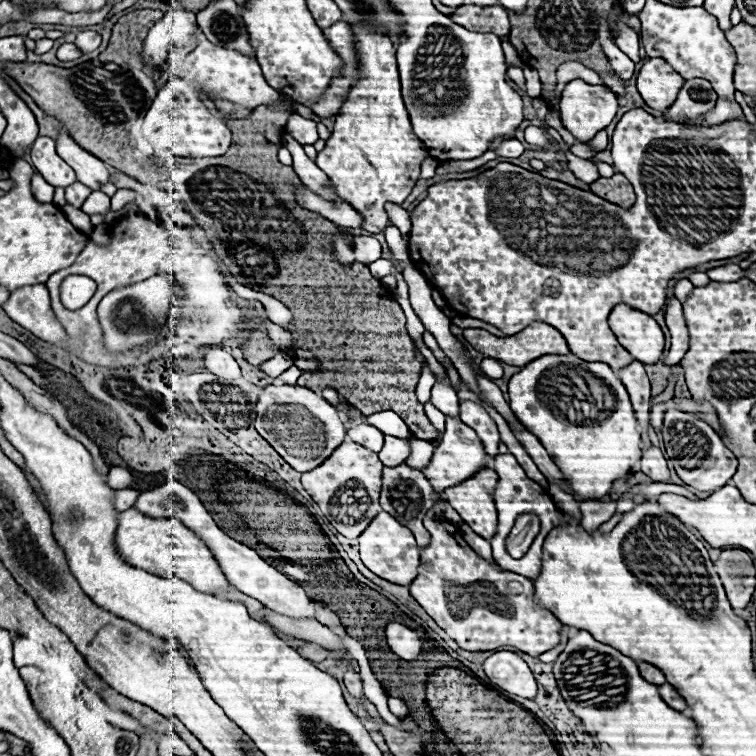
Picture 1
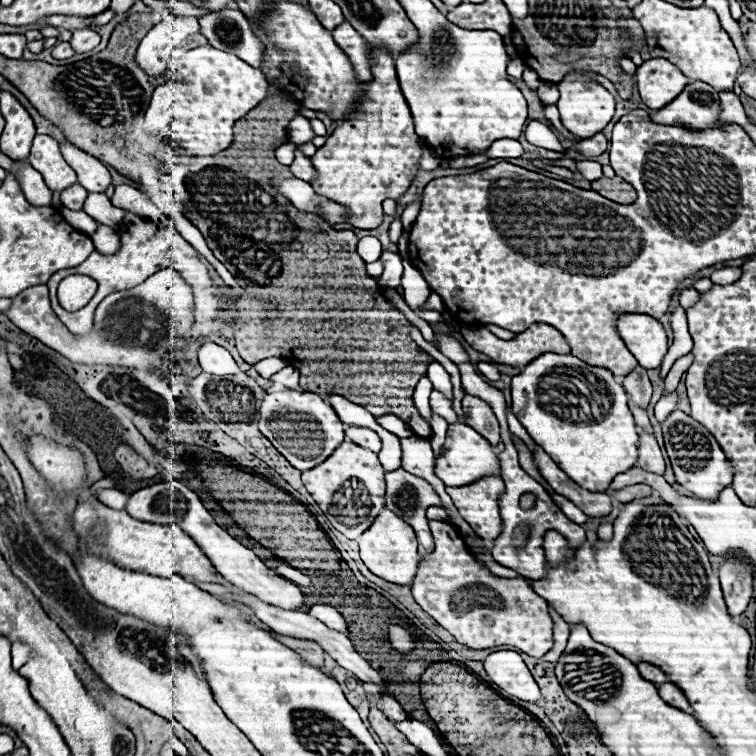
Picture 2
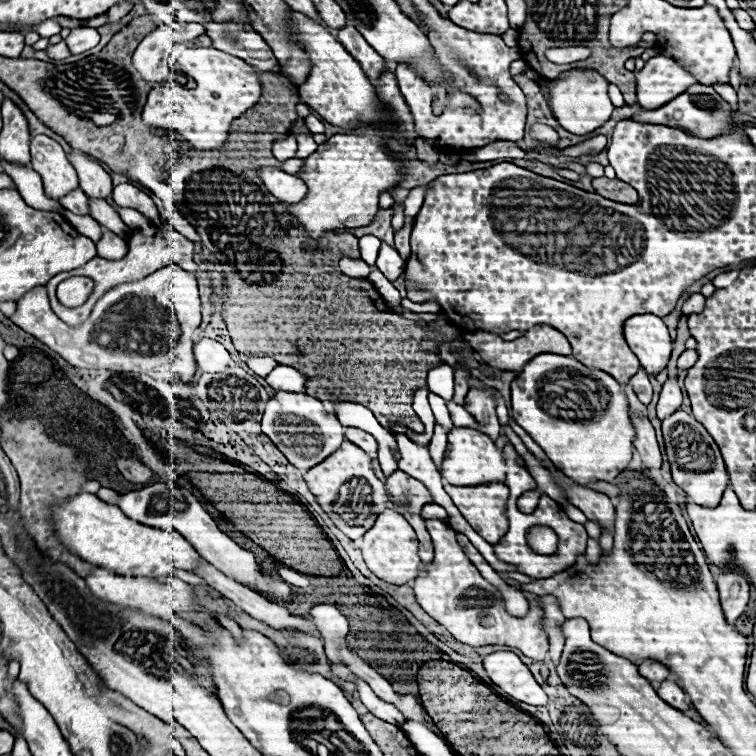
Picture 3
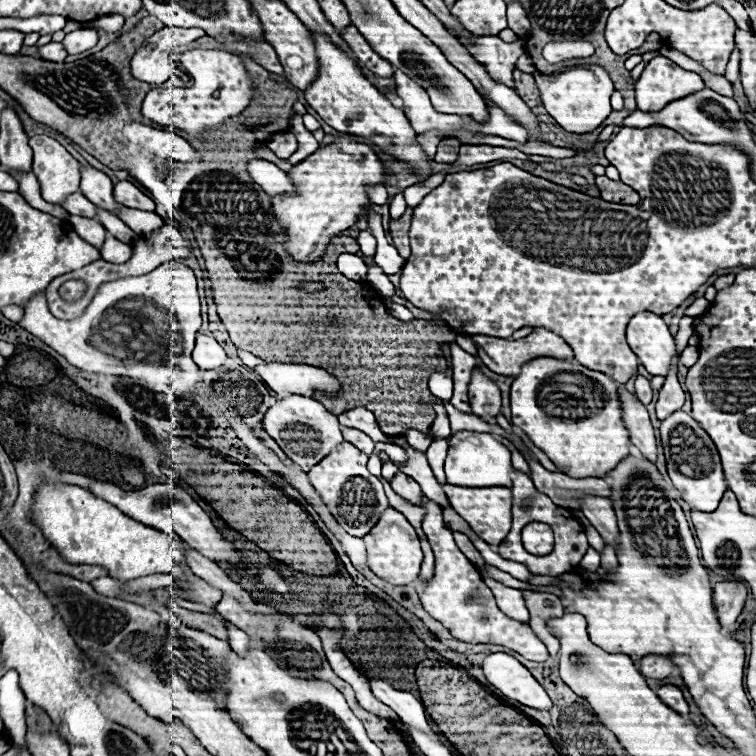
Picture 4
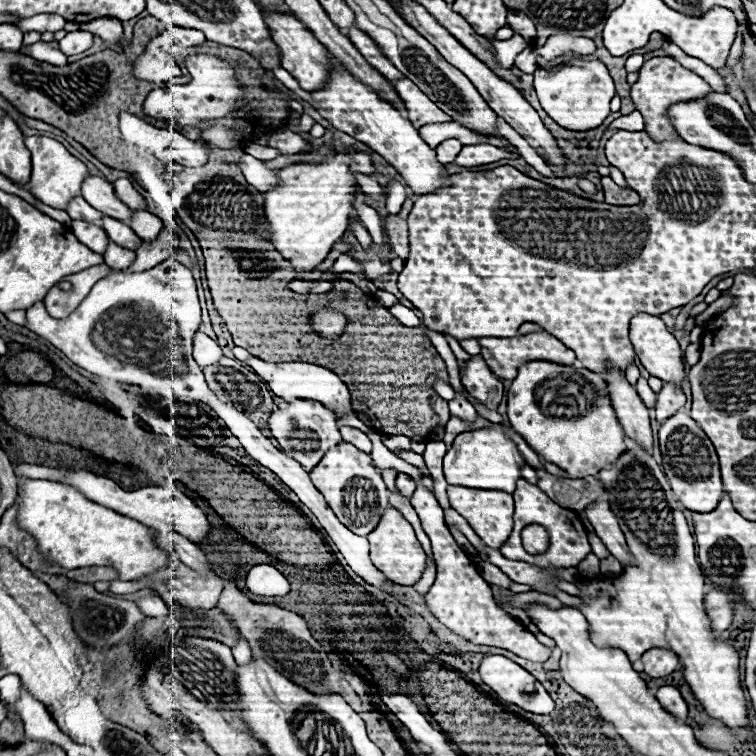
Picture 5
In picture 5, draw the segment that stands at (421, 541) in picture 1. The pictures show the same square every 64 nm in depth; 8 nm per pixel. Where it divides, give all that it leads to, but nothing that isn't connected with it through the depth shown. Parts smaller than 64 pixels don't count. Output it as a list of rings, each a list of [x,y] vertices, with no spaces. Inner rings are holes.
[[[398,474],[396,486],[398,486],[398,490],[402,492],[402,496],[406,496],[406,498],[410,498],[410,496],[414,494],[414,490],[416,490],[414,480],[412,480],[410,476],[406,476],[406,474]],[[428,558],[428,566],[426,566],[426,570],[424,570],[422,578],[418,580],[418,584],[414,586],[414,588],[416,588],[416,592],[426,594],[426,592],[428,592],[428,588],[434,584],[434,576],[436,576],[436,564],[434,564],[434,560],[430,560],[430,558]]]

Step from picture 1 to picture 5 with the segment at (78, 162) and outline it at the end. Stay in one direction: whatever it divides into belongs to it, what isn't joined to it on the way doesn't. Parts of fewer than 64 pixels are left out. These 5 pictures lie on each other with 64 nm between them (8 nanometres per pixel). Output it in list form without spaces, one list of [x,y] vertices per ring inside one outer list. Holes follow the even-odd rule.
[[[88,176],[82,184],[82,196],[92,204],[92,208],[100,210],[102,214],[128,222],[132,218],[132,208],[128,208],[114,192],[114,186],[98,176]]]

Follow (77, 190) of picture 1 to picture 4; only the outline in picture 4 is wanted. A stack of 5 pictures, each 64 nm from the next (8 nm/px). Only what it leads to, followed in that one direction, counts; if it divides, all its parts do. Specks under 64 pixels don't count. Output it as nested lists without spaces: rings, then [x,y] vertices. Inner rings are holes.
[[[74,192],[68,196],[68,200],[62,204],[72,216],[84,216],[84,218],[96,218],[96,206],[88,202],[80,192]]]

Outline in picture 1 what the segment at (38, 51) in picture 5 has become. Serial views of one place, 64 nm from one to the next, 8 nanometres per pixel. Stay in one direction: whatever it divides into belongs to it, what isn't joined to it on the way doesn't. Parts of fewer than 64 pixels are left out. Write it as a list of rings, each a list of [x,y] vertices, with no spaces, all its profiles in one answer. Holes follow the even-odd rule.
[[[64,42],[64,44],[56,50],[56,56],[58,56],[60,60],[74,60],[74,58],[80,58],[80,56],[82,56],[82,52],[80,52],[74,44]]]

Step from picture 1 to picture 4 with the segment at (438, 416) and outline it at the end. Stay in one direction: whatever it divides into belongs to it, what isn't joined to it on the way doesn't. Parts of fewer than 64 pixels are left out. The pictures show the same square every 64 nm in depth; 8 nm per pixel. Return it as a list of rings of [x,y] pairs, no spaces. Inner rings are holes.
[[[432,440],[430,448],[426,450],[426,458],[428,458],[428,464],[436,476],[436,480],[440,482],[440,486],[446,484],[446,476],[444,476],[444,458],[446,458],[446,452],[448,452],[448,442],[446,440]]]

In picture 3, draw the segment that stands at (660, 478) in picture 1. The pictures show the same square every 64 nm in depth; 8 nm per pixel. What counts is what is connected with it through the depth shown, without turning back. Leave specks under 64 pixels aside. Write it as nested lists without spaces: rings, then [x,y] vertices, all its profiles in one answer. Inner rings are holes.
[[[630,412],[630,422],[632,422],[634,430],[636,430],[634,448],[640,452],[642,462],[648,468],[660,468],[662,456],[660,456],[660,448],[658,448],[656,434],[654,434],[654,428],[652,428],[650,420],[646,416],[638,416],[638,414]]]

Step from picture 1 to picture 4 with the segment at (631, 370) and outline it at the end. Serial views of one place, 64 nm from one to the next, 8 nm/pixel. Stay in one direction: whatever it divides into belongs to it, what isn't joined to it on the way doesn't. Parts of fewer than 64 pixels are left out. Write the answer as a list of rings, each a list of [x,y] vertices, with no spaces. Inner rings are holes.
[[[644,376],[636,378],[636,396],[640,398],[642,404],[650,404],[652,402],[652,388],[648,378],[644,378]]]

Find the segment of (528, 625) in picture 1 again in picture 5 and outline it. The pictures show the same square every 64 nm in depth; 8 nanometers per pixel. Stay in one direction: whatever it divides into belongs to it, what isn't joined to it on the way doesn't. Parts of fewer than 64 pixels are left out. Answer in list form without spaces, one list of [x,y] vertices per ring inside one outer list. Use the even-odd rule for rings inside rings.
[[[372,434],[370,440],[372,440],[372,454],[370,456],[372,456],[376,468],[380,468],[380,470],[396,468],[396,472],[404,472],[404,474],[412,476],[412,480],[416,482],[416,492],[414,492],[414,498],[410,498],[410,502],[412,502],[412,506],[416,508],[416,512],[418,512],[418,516],[422,520],[424,532],[432,540],[432,552],[434,558],[436,558],[436,566],[438,566],[436,582],[430,588],[430,592],[424,596],[424,600],[430,606],[432,614],[444,626],[448,626],[450,630],[454,630],[456,634],[460,634],[462,638],[466,638],[466,640],[470,640],[474,644],[506,648],[506,650],[510,650],[510,652],[514,652],[514,654],[518,654],[518,656],[522,656],[526,660],[536,660],[536,662],[548,660],[552,650],[548,646],[540,644],[532,632],[528,632],[522,624],[518,624],[500,606],[494,604],[488,582],[480,576],[478,568],[470,562],[470,558],[464,554],[464,550],[452,538],[448,526],[444,524],[444,510],[440,508],[440,504],[434,498],[434,494],[426,486],[422,486],[422,474],[416,470],[416,466],[408,464],[406,460],[398,458],[396,454],[392,454],[382,444],[382,436],[380,434]]]

